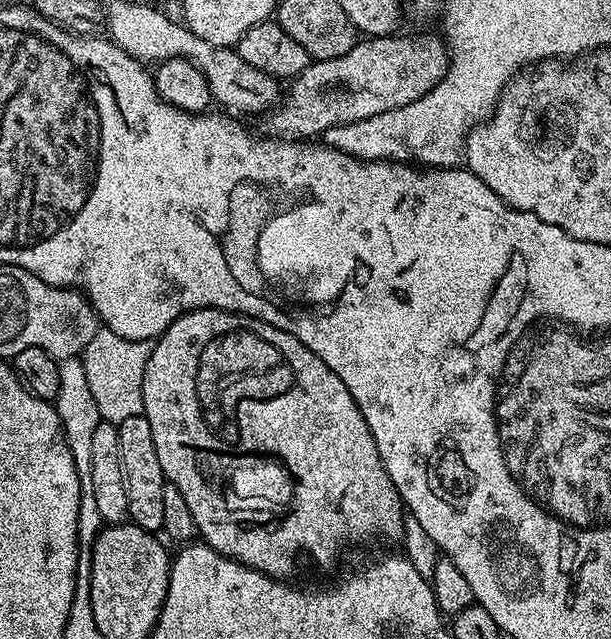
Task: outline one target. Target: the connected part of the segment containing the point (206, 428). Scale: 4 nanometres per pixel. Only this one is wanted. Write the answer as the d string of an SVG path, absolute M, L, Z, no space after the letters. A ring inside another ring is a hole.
M192 310L179 316L153 342L153 351L147 360L147 372L143 372L143 408L147 424L151 424L151 437L155 439L155 452L159 456L159 468L163 468L168 485L179 488L183 500L191 516L195 516L198 535L204 545L212 548L217 554L227 556L239 564L249 566L268 578L278 580L294 580L301 574L305 562L309 566L318 566L321 570L329 570L337 562L337 553L344 548L345 542L361 542L365 534L382 534L385 538L397 538L405 530L407 511L402 503L395 484L391 484L391 476L387 476L387 468L379 460L379 448L375 448L375 436L371 436L371 428L367 428L367 420L363 420L363 412L355 404L351 392L347 392L347 384L302 344L294 334L275 328L258 318L250 318L248 314L235 314L232 310ZM253 454L261 462L270 462L282 470L282 498L273 498L270 502L257 502L253 495L253 482L245 478L253 470Z

